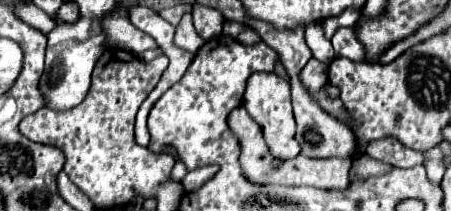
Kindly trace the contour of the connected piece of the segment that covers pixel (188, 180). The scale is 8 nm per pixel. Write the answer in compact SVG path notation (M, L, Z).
M208 165L205 167L197 168L197 170L191 170L185 178L183 178L183 186L187 192L193 192L197 188L201 188L205 184L205 180L209 180L211 176L214 176L218 171L216 165Z

